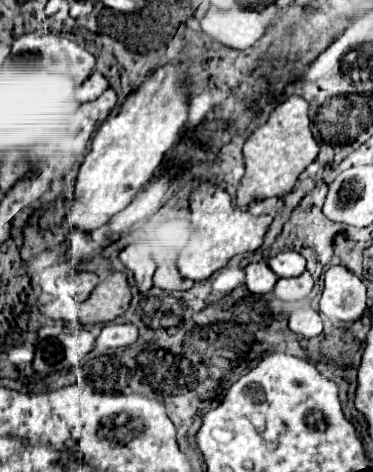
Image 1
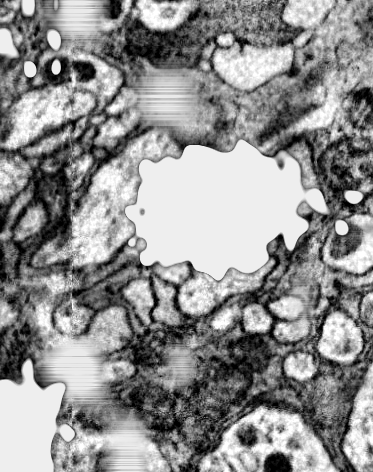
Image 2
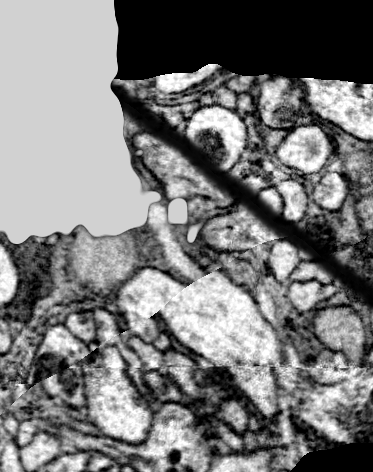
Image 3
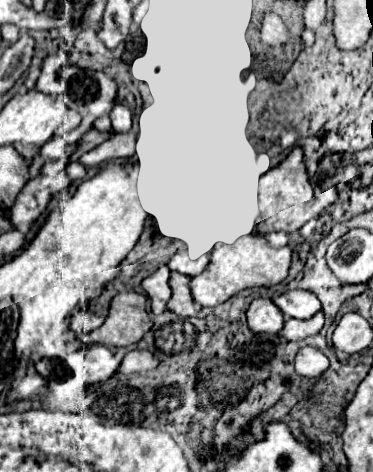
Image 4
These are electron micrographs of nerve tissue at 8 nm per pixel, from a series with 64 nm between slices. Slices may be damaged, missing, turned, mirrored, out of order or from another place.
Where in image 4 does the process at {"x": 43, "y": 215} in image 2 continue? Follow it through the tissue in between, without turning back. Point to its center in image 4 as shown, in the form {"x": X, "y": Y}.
{"x": 8, "y": 243}

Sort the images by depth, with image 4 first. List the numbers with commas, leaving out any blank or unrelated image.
4, 3, 2, 1

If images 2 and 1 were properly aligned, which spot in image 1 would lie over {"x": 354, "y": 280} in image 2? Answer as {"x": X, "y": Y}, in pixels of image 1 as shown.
{"x": 355, "y": 237}

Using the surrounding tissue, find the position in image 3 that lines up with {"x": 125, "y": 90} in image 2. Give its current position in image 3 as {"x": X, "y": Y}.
{"x": 67, "y": 325}

